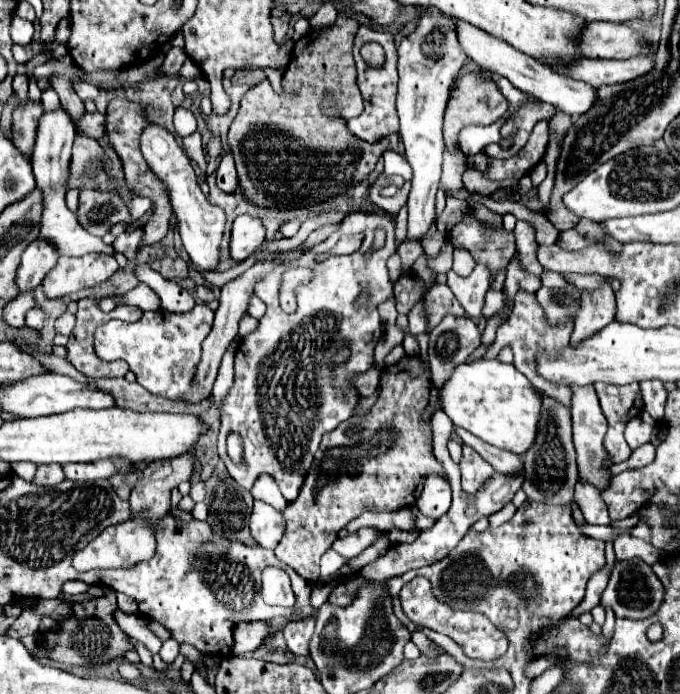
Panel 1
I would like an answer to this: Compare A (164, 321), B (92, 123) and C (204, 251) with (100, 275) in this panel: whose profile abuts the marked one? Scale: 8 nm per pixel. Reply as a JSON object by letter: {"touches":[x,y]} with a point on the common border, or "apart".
{"A":"apart","B":"apart","C":"apart"}

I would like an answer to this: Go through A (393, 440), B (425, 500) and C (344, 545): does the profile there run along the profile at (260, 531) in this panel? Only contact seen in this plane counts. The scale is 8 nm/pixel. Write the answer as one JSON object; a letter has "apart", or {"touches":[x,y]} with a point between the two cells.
{"A":{"touches":[284,530]},"B":"apart","C":"apart"}

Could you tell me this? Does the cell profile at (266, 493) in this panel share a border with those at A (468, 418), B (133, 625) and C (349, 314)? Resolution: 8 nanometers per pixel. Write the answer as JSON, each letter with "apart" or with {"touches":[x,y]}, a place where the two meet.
{"A":"apart","B":"apart","C":{"touches":[275,484]}}

